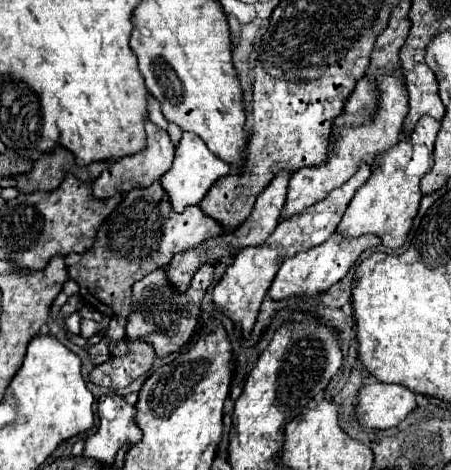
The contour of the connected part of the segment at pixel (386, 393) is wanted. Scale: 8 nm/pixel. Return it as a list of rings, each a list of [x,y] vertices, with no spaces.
[[[367,383],[359,389],[357,419],[365,427],[389,429],[401,423],[415,409],[415,393],[405,385]]]

